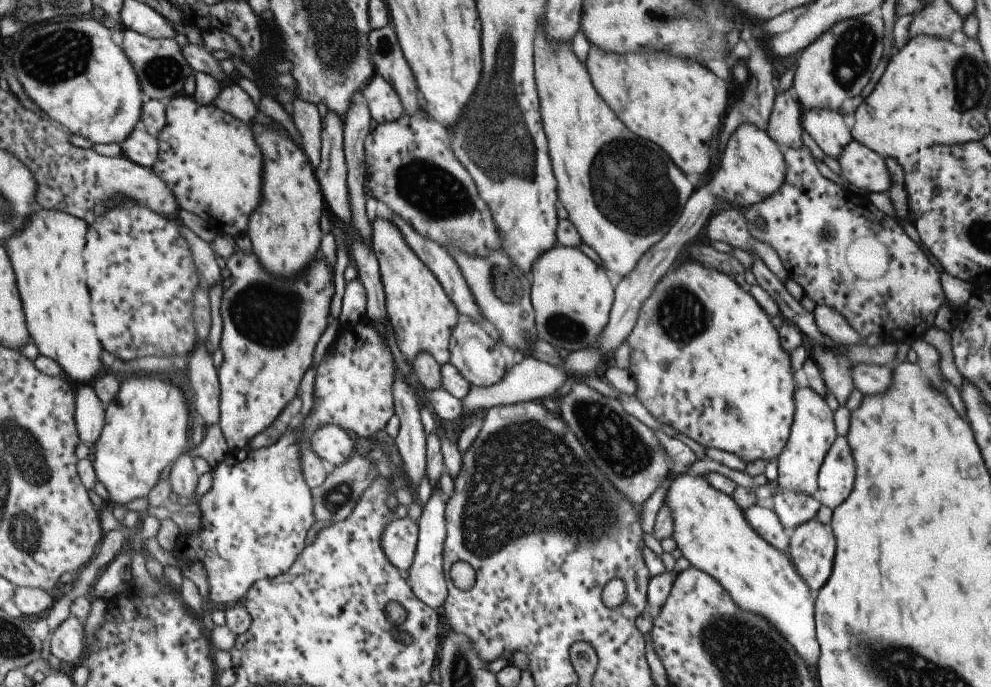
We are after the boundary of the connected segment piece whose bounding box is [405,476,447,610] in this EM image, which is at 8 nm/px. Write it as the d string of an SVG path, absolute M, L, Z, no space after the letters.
M437 478L437 484L435 488L431 490L431 494L425 504L422 506L421 516L417 520L418 525L417 542L415 554L408 568L408 572L405 574L407 584L410 586L411 592L419 599L423 604L429 606L433 610L437 610L447 595L446 580L443 576L442 568L442 548L443 541L445 540L445 498L441 494L439 488L439 478Z

